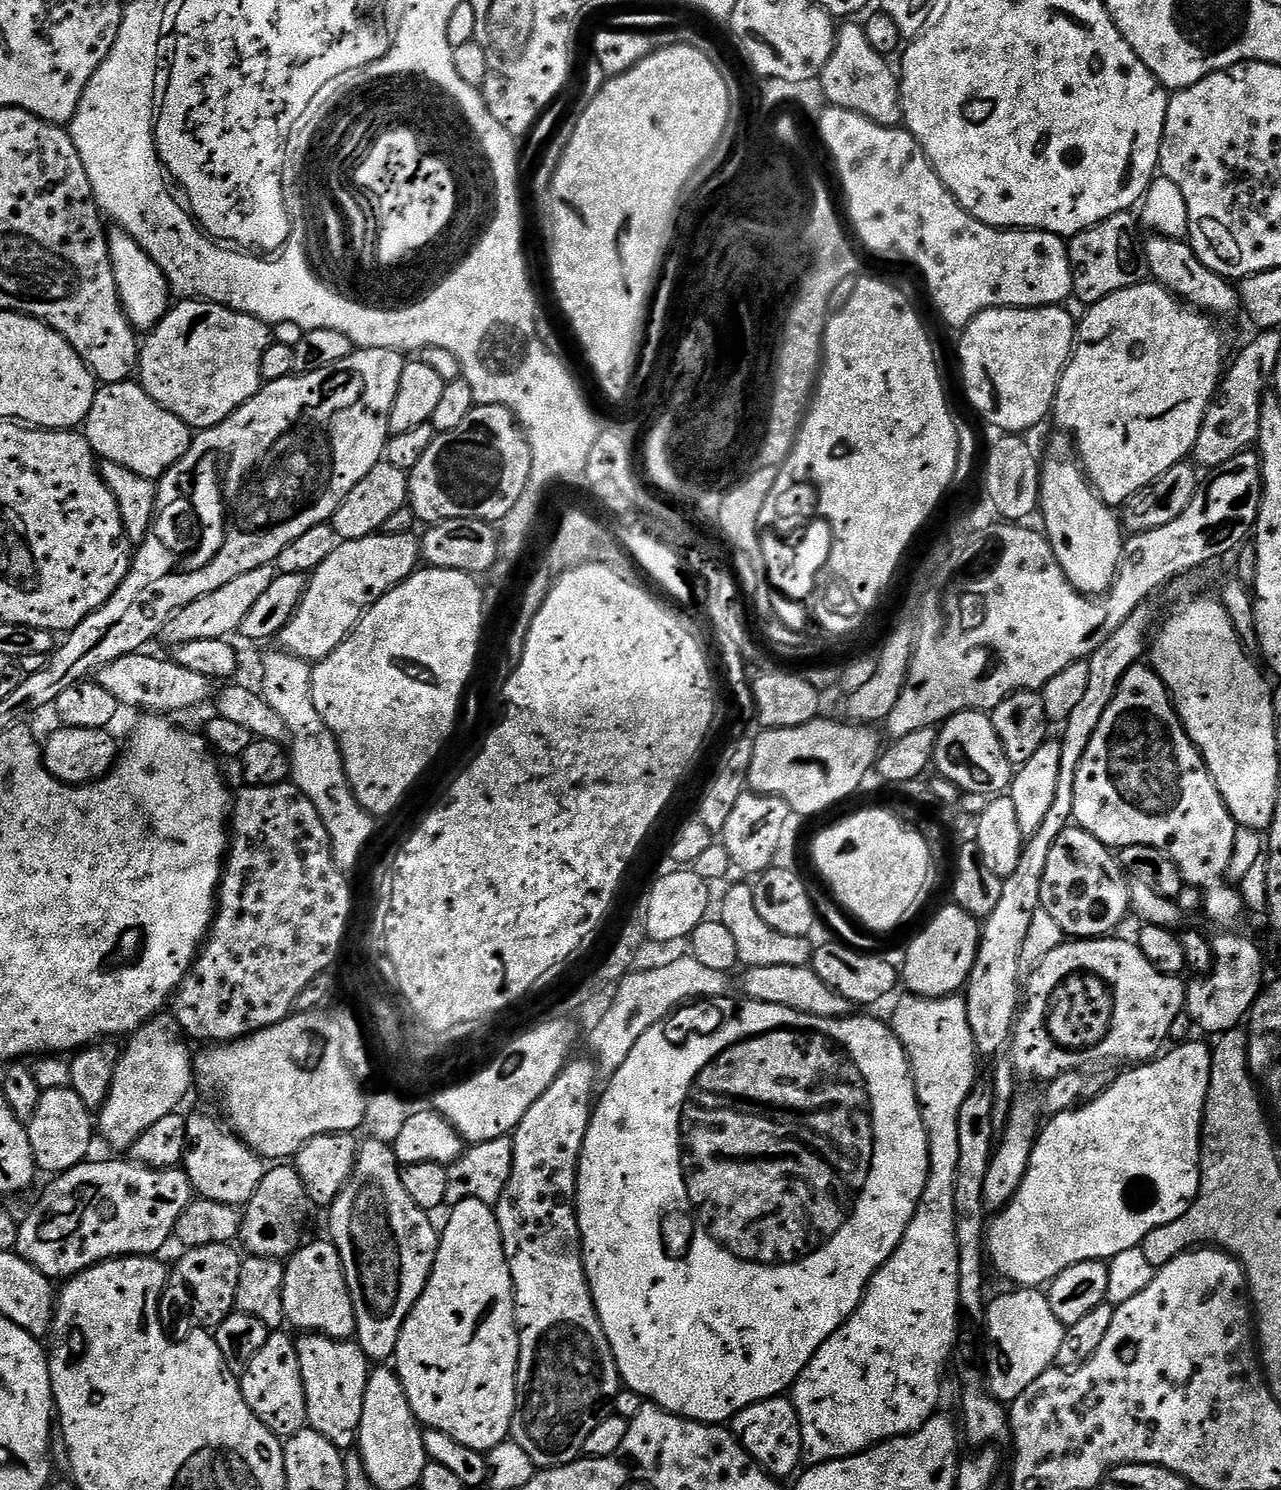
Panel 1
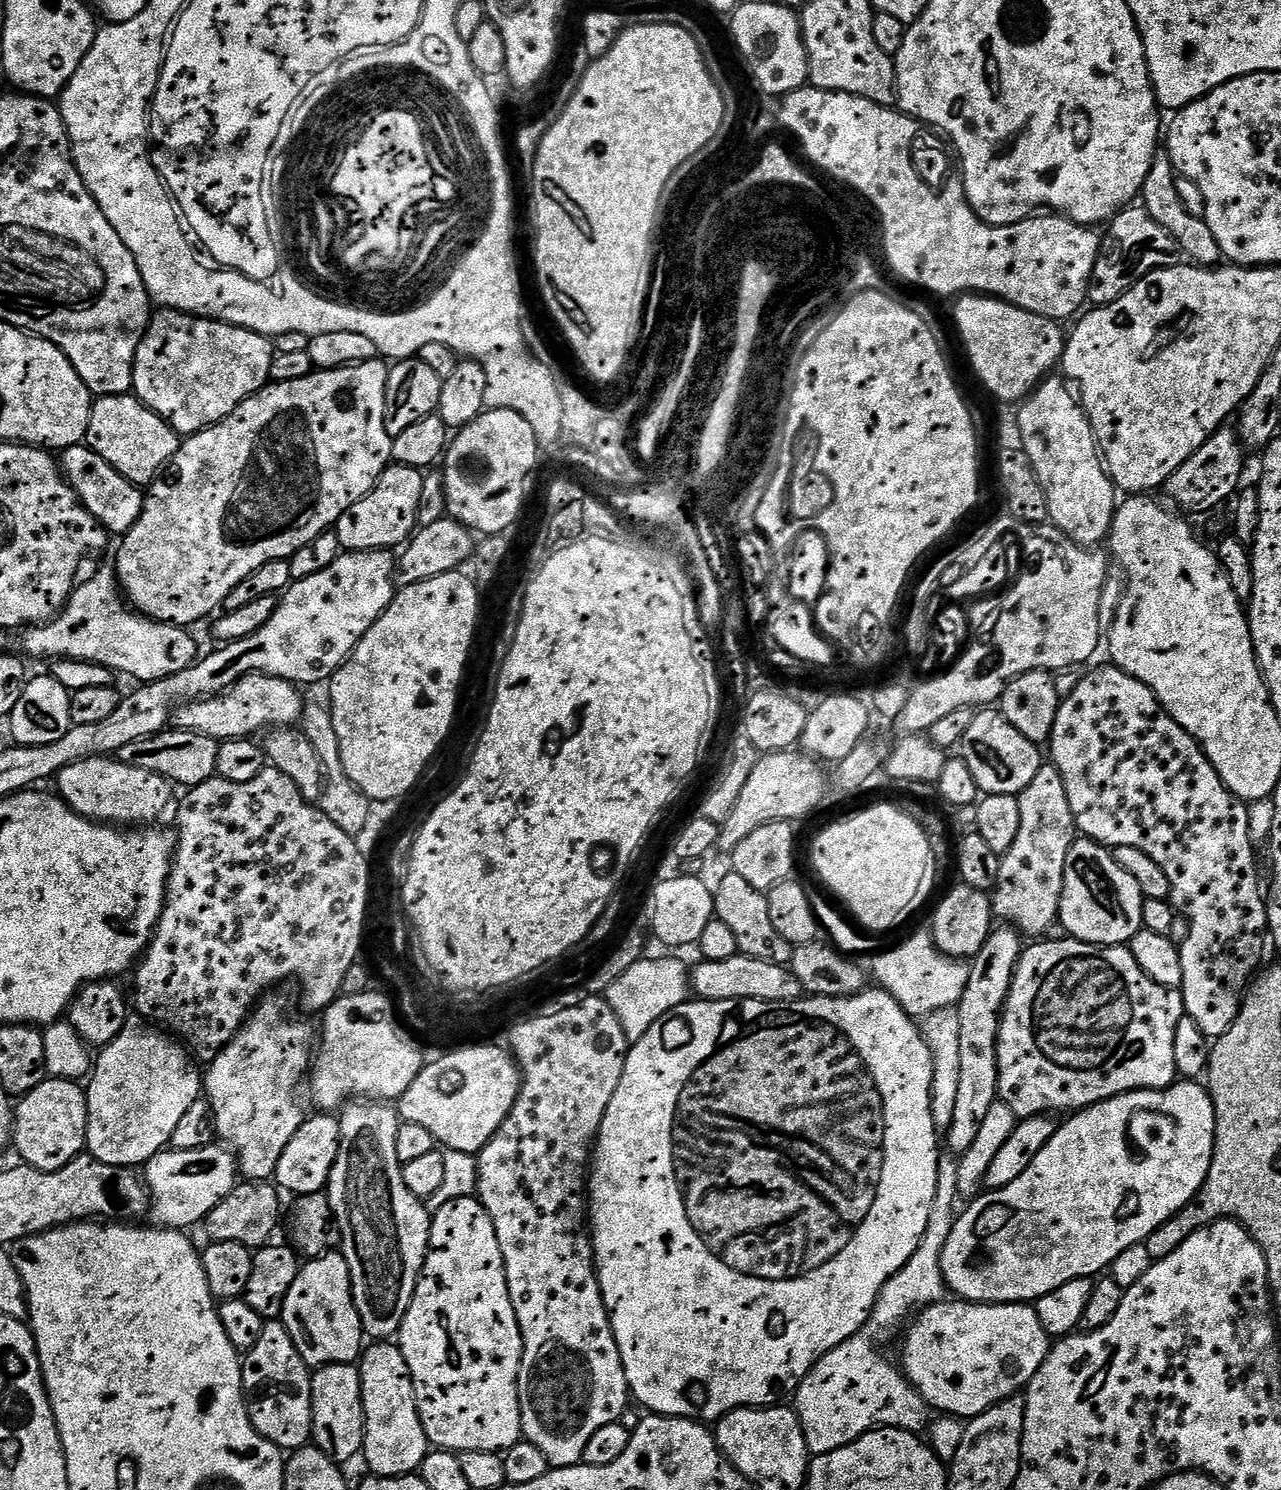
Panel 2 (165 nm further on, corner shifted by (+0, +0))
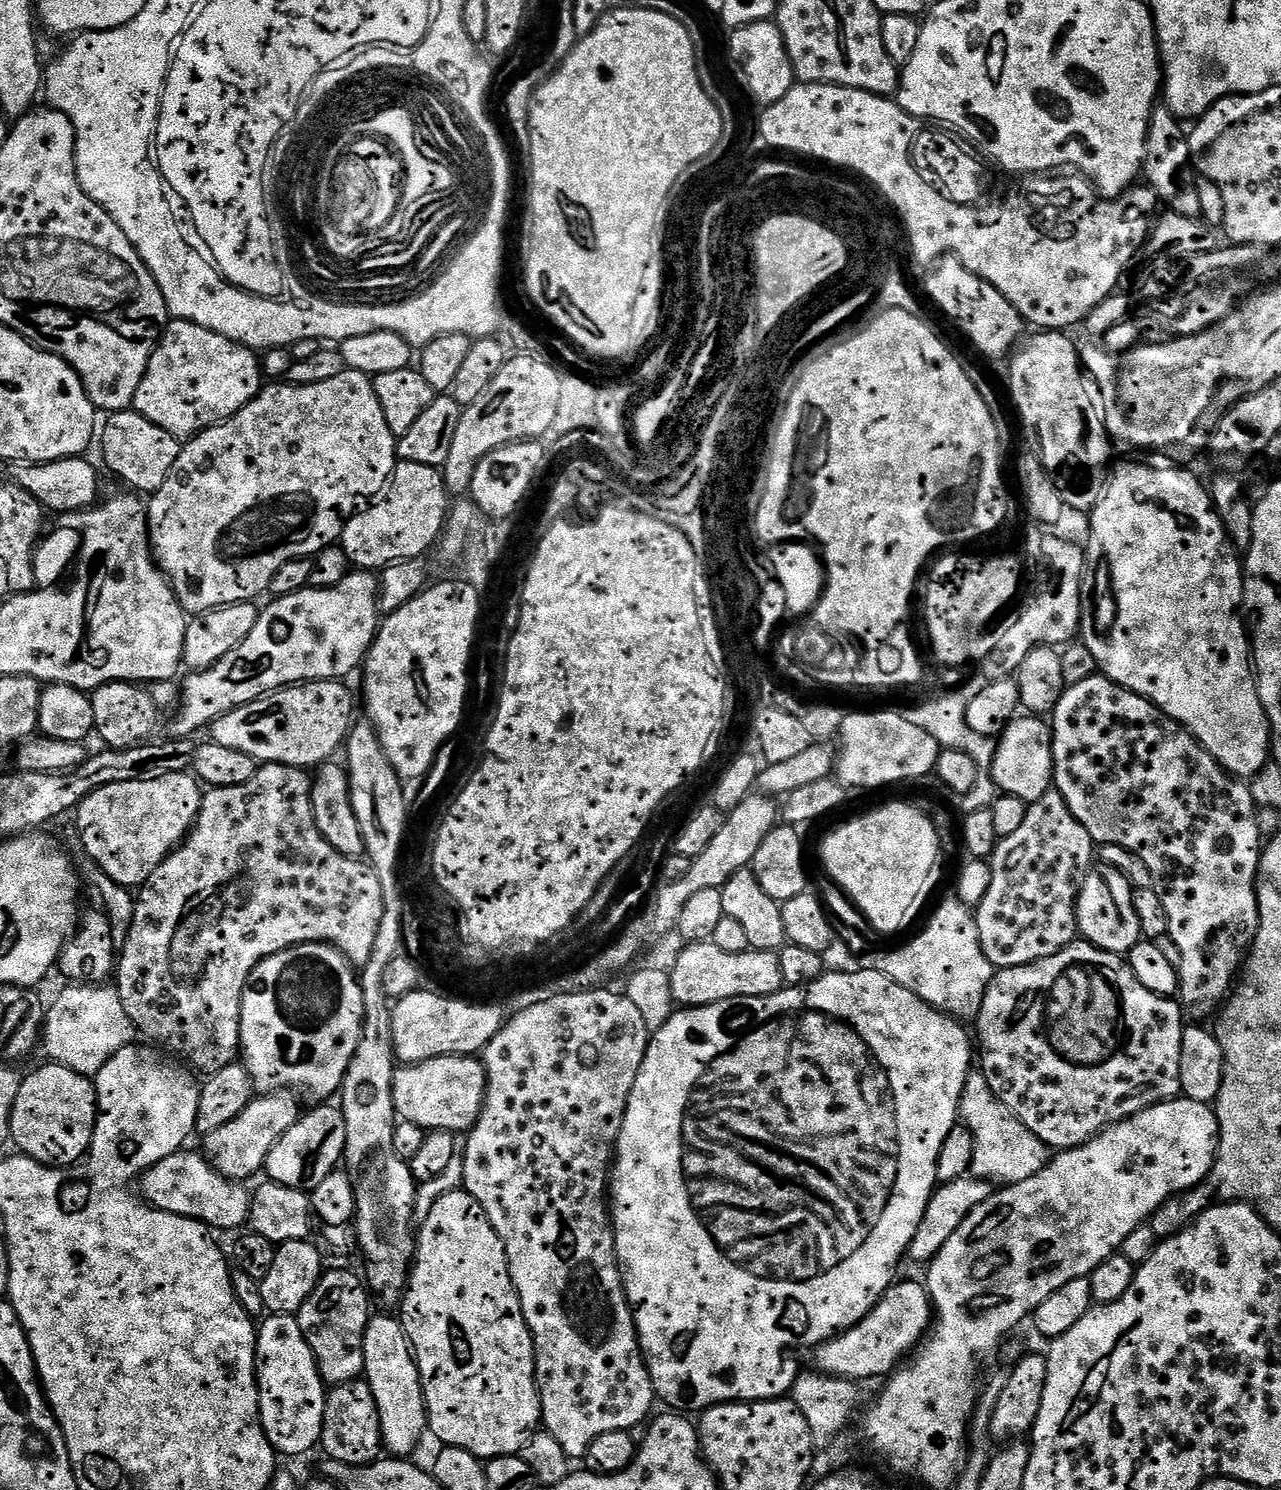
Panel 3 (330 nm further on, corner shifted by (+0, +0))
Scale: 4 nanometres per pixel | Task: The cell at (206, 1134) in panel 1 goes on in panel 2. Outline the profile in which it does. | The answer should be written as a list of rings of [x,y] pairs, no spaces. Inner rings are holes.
[[[276,994],[269,995],[267,998],[261,999],[260,1003],[256,1005],[250,1019],[245,1023],[244,1027],[236,1037],[219,1052],[218,1055],[211,1060],[207,1065],[206,1071],[202,1076],[202,1092],[206,1097],[208,1104],[212,1107],[212,1122],[214,1125],[214,1132],[217,1137],[227,1147],[231,1148],[236,1153],[236,1163],[238,1165],[238,1172],[245,1181],[248,1182],[268,1182],[275,1177],[278,1170],[278,1162],[282,1162],[282,1154],[286,1150],[286,1146],[290,1146],[290,1138],[294,1138],[294,1134],[298,1134],[298,1130],[304,1124],[306,1113],[304,1108],[300,1105],[300,1100],[296,1097],[296,1087],[300,1083],[305,1083],[306,1077],[310,1072],[310,1065],[314,1060],[314,1036],[312,1040],[312,1028],[304,1020],[288,1020],[288,1016],[284,1013],[284,1004],[276,997]]]

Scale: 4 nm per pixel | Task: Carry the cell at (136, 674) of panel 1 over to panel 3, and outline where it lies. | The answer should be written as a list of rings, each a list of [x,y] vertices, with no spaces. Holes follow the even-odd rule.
[[[310,680],[287,688],[277,688],[275,692],[265,692],[254,702],[246,702],[242,706],[232,708],[212,721],[211,743],[230,746],[230,750],[242,750],[242,754],[250,754],[250,758],[254,758],[261,765],[285,764],[291,768],[315,769],[335,757],[332,755],[335,754],[336,747],[338,752],[348,734],[348,715],[352,712],[352,700],[342,685],[343,683],[334,680]]]

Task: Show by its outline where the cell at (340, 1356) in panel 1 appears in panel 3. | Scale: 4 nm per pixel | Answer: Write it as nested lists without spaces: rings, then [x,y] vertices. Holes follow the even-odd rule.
[[[361,1378],[338,1384],[327,1393],[320,1444],[327,1459],[343,1464],[370,1464],[381,1459],[378,1406],[374,1406],[374,1394],[370,1394],[367,1380]]]

